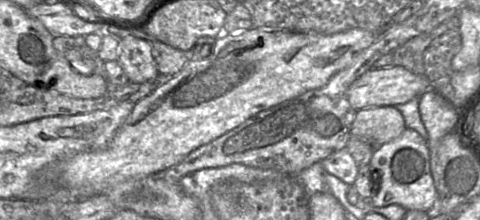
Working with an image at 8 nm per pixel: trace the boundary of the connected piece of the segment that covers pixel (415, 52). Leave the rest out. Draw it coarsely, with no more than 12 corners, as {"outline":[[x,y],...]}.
{"outline":[[457,16],[381,56],[373,68],[402,66],[424,75],[424,52],[437,37],[459,29]]}

